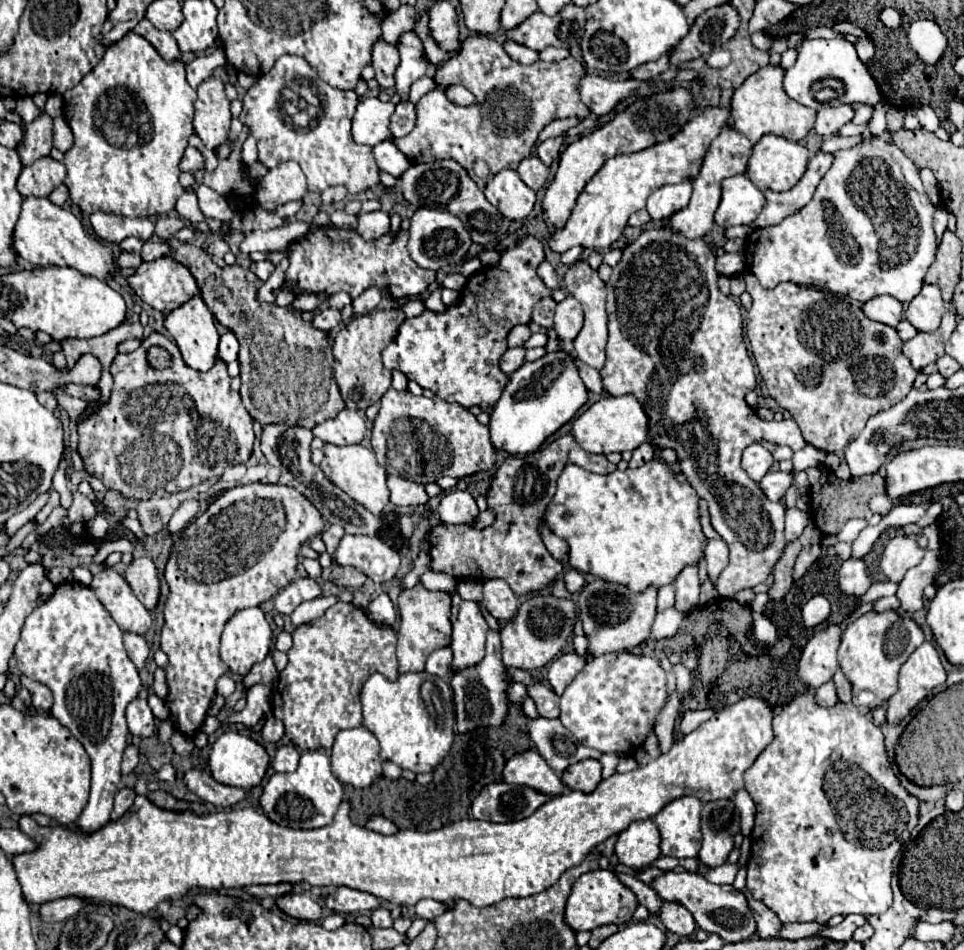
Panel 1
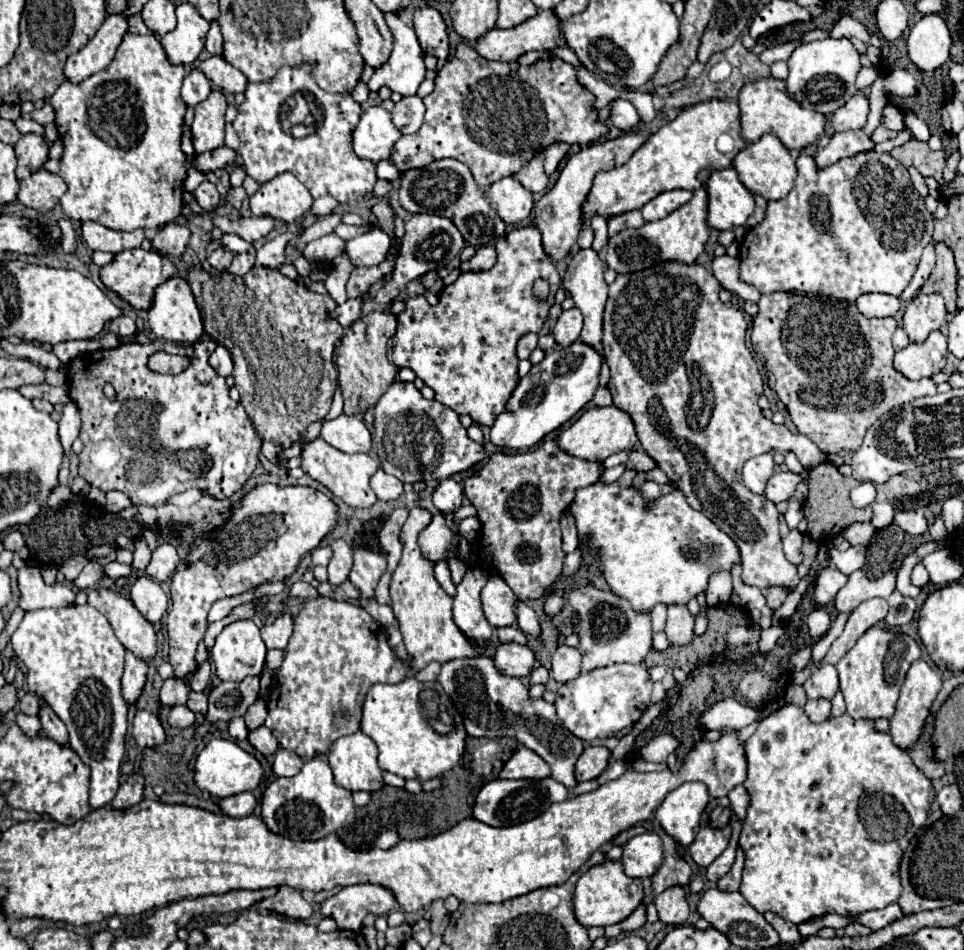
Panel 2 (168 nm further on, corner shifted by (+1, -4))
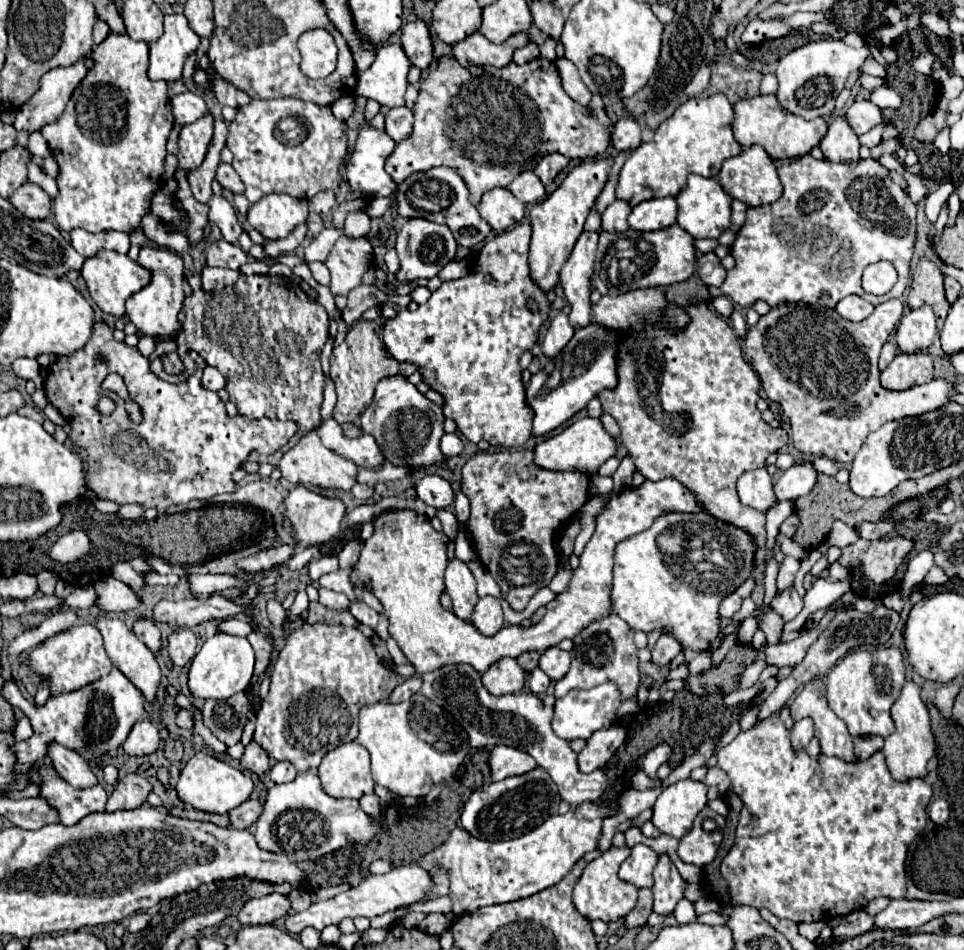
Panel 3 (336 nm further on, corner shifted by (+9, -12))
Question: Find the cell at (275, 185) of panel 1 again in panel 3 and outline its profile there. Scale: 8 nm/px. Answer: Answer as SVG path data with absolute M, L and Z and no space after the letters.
M273 192L251 204L247 212L247 222L267 240L277 240L285 238L297 224L305 222L307 214L307 200Z

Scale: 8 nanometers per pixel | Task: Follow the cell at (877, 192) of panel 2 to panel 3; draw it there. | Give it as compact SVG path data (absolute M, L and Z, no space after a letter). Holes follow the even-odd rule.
M807 154L793 158L793 162L783 162L779 166L779 178L785 188L783 196L773 204L749 208L747 222L737 232L737 238L731 246L735 268L727 272L727 278L721 284L721 292L729 296L731 302L741 308L749 308L755 300L765 300L769 306L777 306L781 302L803 302L835 308L837 302L849 294L857 294L875 306L903 294L909 282L909 262L913 256L917 230L917 208L911 198L891 180L887 168L883 168L877 160L835 164L829 160L815 160ZM881 260L887 260L895 266L899 280L885 296L873 296L861 288L861 274L869 264Z

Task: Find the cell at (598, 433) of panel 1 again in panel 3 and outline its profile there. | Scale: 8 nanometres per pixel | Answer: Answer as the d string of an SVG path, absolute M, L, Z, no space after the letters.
M581 418L575 420L569 428L565 428L561 434L555 434L547 438L545 442L535 446L535 464L547 470L579 470L587 476L597 474L599 466L617 454L619 442L605 430L599 418Z

